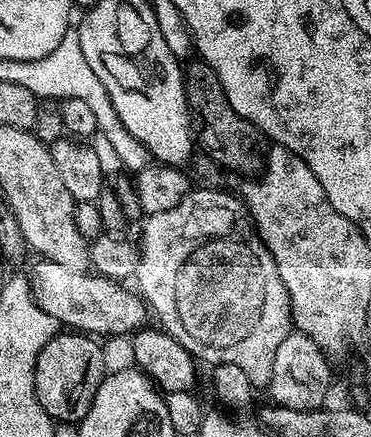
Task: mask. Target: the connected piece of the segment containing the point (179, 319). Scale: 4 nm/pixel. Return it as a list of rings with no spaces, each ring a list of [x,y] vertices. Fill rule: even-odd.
[[[198,188],[191,189],[189,194],[176,204],[176,208],[168,208],[168,212],[156,212],[149,215],[141,223],[142,242],[140,241],[140,253],[138,256],[138,268],[136,271],[137,293],[141,294],[147,307],[159,318],[161,325],[167,334],[171,334],[188,353],[193,354],[195,359],[210,362],[211,367],[222,364],[236,364],[248,376],[248,380],[255,387],[265,387],[272,376],[272,364],[276,360],[276,350],[280,344],[292,333],[292,315],[290,312],[290,293],[284,288],[284,280],[280,280],[280,272],[276,270],[276,260],[268,252],[268,248],[262,243],[261,238],[252,229],[250,215],[245,202],[241,197],[225,194],[222,188]]]

